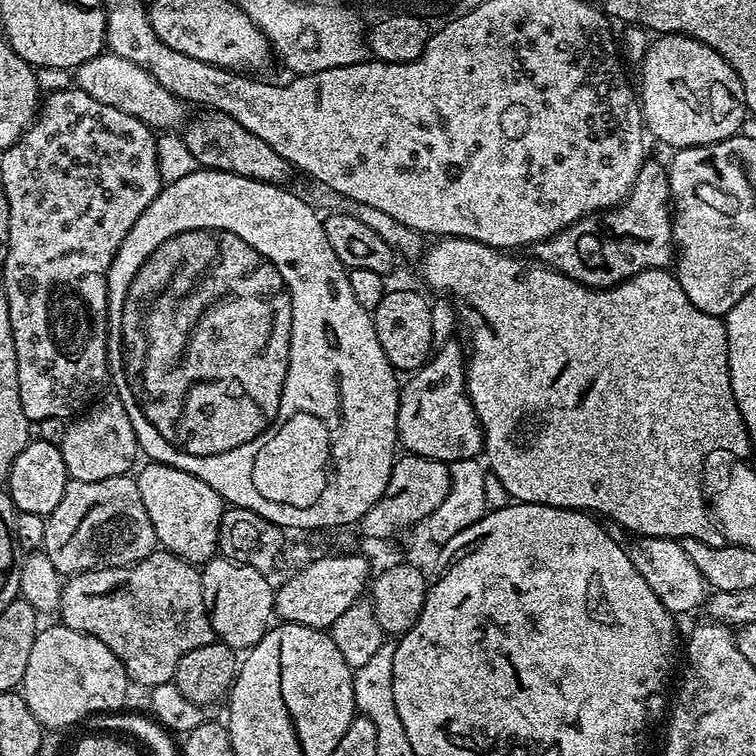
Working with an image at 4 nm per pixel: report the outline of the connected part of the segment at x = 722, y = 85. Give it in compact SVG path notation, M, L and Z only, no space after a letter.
M660 34L649 43L639 68L638 99L644 126L651 139L653 136L654 139L669 144L669 149L679 150L697 148L703 144L717 144L741 131L746 119L742 82L738 74L734 74L730 62L726 62L726 58L718 54L718 50L710 50L710 46L689 36Z

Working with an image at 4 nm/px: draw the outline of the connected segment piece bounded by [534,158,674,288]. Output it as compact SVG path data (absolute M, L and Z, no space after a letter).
M652 158L645 159L632 193L621 204L583 216L550 239L540 241L534 248L535 259L588 288L612 288L651 268L668 268L674 260L671 195L667 167Z

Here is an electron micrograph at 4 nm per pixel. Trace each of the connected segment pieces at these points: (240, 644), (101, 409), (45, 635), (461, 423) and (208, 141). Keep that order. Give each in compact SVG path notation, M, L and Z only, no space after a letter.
M217 555L199 569L202 598L212 623L213 637L233 650L247 650L262 642L276 616L274 584L263 572Z
M115 394L101 395L87 411L77 415L68 424L58 447L69 477L82 482L102 482L102 478L131 473L132 463L138 457L136 431L134 426L130 426L130 414L126 414L126 406L122 406L119 396Z
M56 622L53 628L41 627L36 634L36 641L30 650L30 660L26 662L26 672L22 685L22 695L30 714L38 718L41 728L68 728L71 724L87 721L89 716L97 712L115 712L125 707L124 699L128 696L130 681L124 671L122 662L106 646L106 642L98 642L90 634L82 634L78 630L70 630L66 625Z
M456 342L435 349L428 363L403 381L396 438L405 453L443 460L447 465L462 459L477 459L483 453L484 431L468 397L466 352Z
M208 110L200 114L200 117L188 129L183 129L182 135L186 150L194 154L197 165L201 169L213 172L233 172L251 180L261 180L267 184L281 186L287 185L289 183L287 180L294 176L292 165L287 164L278 154L274 154L272 147L266 146L266 142L262 142L258 134L250 134L250 130L238 126L234 118L224 116L220 112Z

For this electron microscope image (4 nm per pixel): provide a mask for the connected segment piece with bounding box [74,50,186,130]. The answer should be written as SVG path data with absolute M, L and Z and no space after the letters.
M103 51L99 56L90 58L90 62L82 62L82 66L74 69L75 87L81 88L90 98L98 98L106 106L114 106L114 110L122 110L153 130L172 130L184 116L186 105L170 90L166 90L142 66L134 66L126 58L118 58L118 54Z

